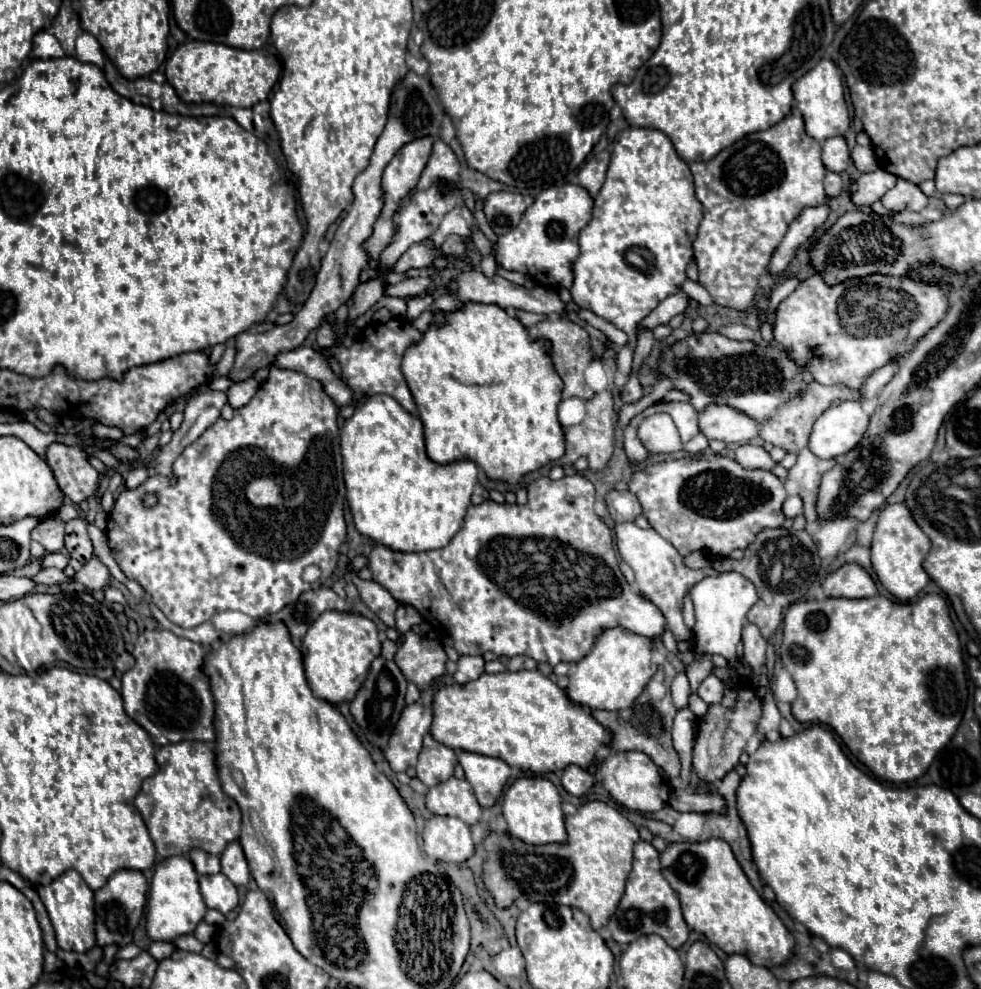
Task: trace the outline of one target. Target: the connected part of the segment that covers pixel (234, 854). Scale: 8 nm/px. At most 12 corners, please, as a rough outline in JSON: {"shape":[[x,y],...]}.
{"shape":[[239,842],[221,854],[221,872],[235,886],[245,886],[251,872]]}

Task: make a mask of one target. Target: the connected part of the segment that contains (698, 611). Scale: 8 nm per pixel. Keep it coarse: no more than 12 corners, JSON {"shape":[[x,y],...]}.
{"shape":[[735,572],[693,586],[693,650],[731,660],[753,582]]}

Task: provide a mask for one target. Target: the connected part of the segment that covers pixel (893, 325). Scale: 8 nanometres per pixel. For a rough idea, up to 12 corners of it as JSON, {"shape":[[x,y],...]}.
{"shape":[[803,280],[773,336],[857,388],[949,308],[947,284]]}

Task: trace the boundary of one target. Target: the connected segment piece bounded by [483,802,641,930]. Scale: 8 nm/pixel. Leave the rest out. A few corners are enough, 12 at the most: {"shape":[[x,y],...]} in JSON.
{"shape":[[605,802],[565,818],[565,844],[489,834],[483,880],[587,914],[623,898],[635,824]]}

